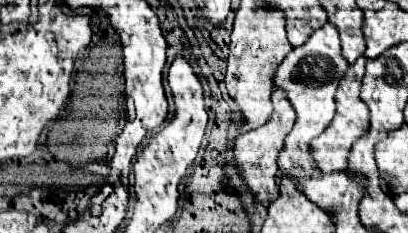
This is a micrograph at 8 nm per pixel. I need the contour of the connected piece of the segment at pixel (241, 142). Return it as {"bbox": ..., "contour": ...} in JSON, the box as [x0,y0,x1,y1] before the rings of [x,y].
{"bbox":[234,90,294,202],"contour":[[[274,90],[272,92],[272,104],[274,104],[274,112],[272,116],[266,120],[266,124],[238,136],[236,140],[236,148],[234,148],[234,158],[236,164],[240,166],[240,174],[246,178],[246,184],[250,188],[250,192],[254,194],[256,200],[268,200],[272,202],[274,198],[278,198],[278,154],[284,146],[286,134],[292,130],[294,126],[294,106],[290,106],[290,100],[286,98],[286,90]]]}

